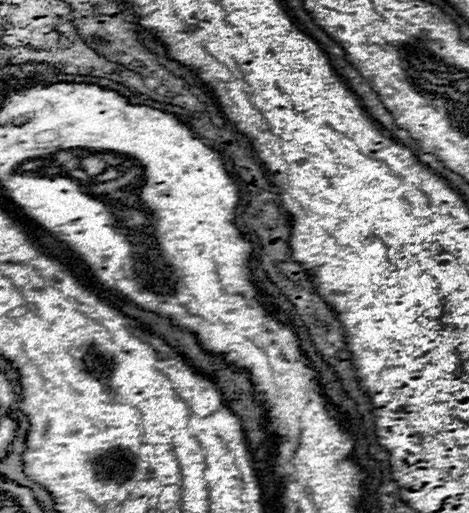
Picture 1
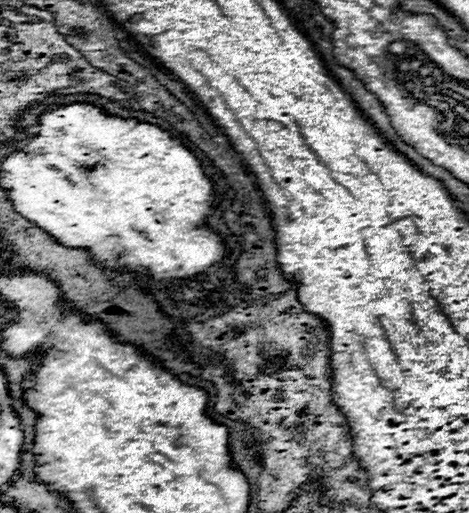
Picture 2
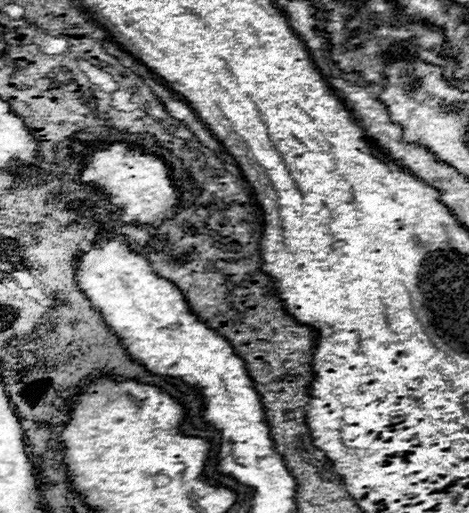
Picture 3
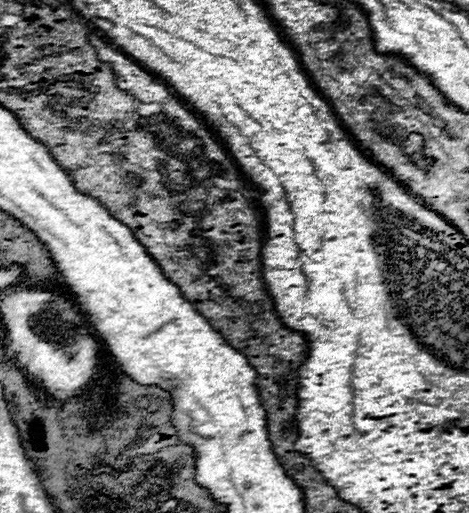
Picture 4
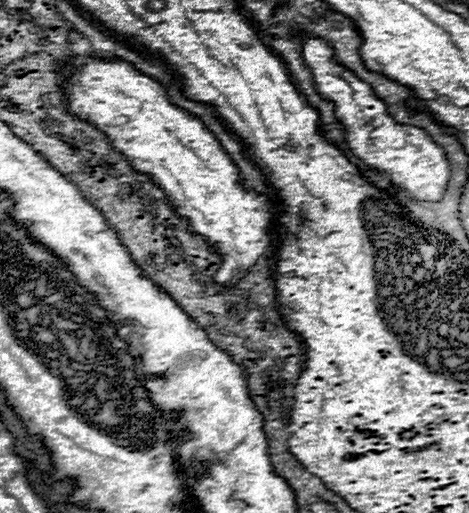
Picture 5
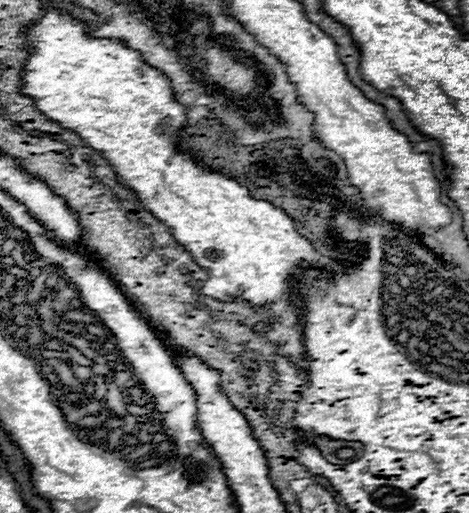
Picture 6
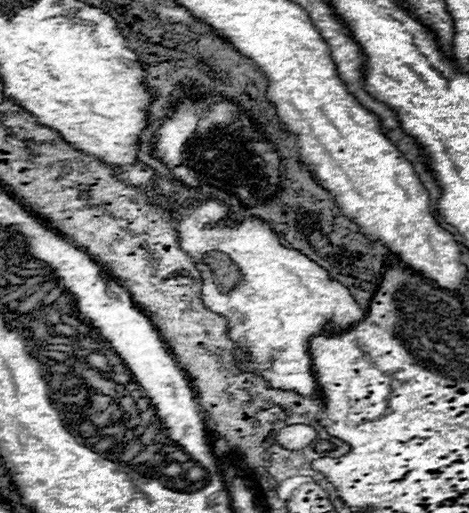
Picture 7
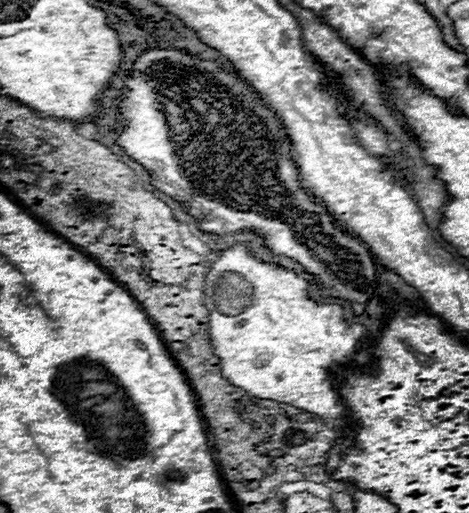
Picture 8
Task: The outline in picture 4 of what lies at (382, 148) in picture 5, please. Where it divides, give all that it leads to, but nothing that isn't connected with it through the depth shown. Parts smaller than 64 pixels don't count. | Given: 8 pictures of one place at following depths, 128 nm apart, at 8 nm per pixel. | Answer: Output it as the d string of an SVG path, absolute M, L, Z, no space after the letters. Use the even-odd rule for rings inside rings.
M410 134L410 138L406 140L406 152L412 154L414 158L420 158L418 150L422 148L422 136L420 134Z

